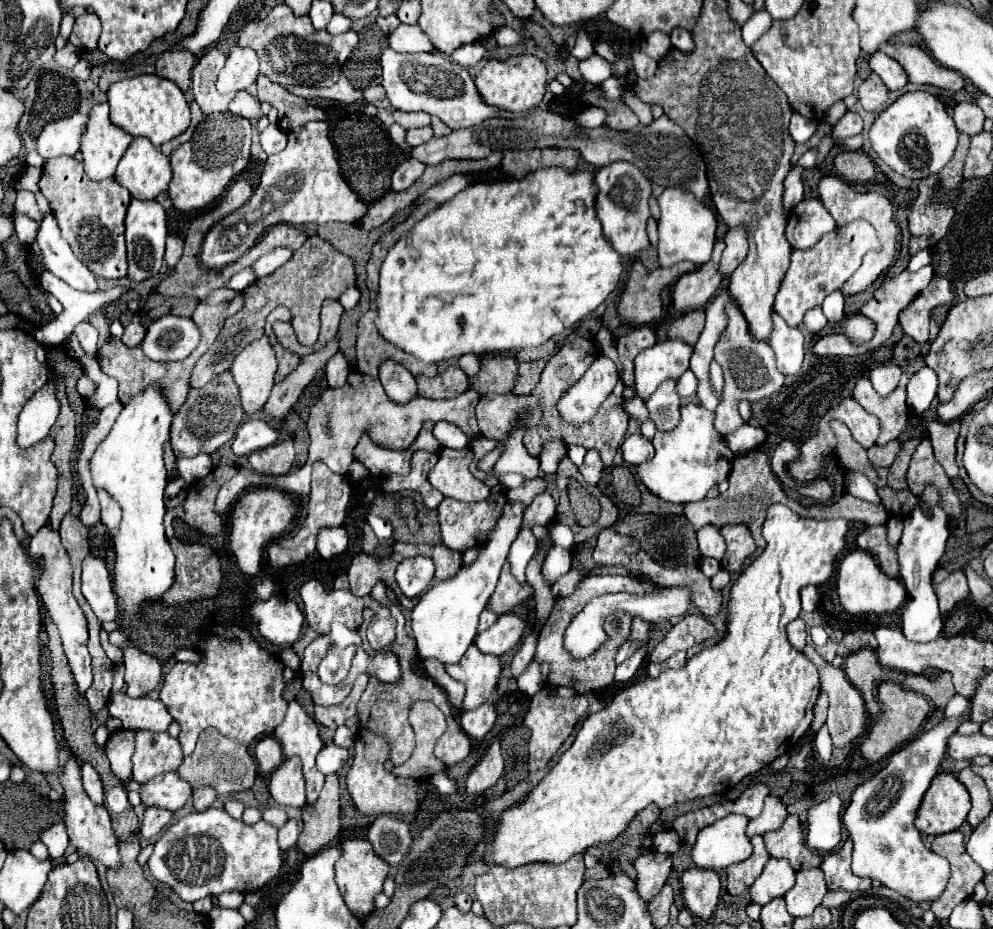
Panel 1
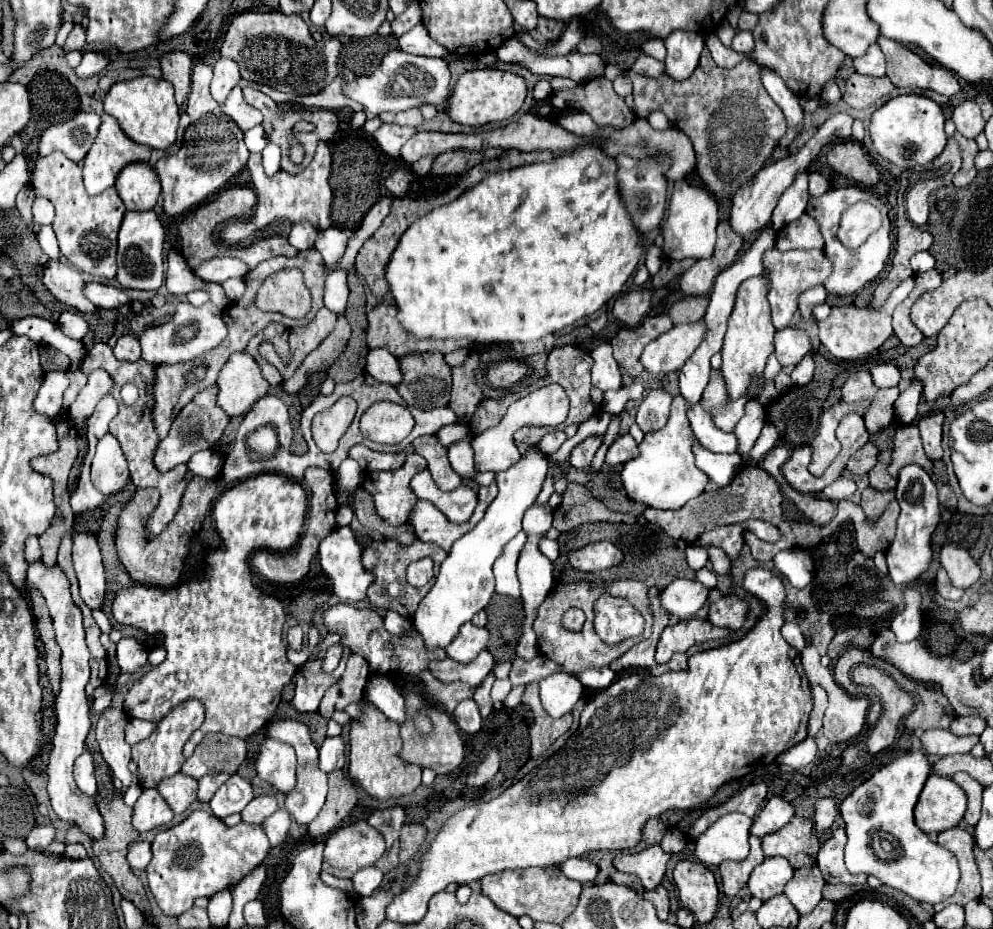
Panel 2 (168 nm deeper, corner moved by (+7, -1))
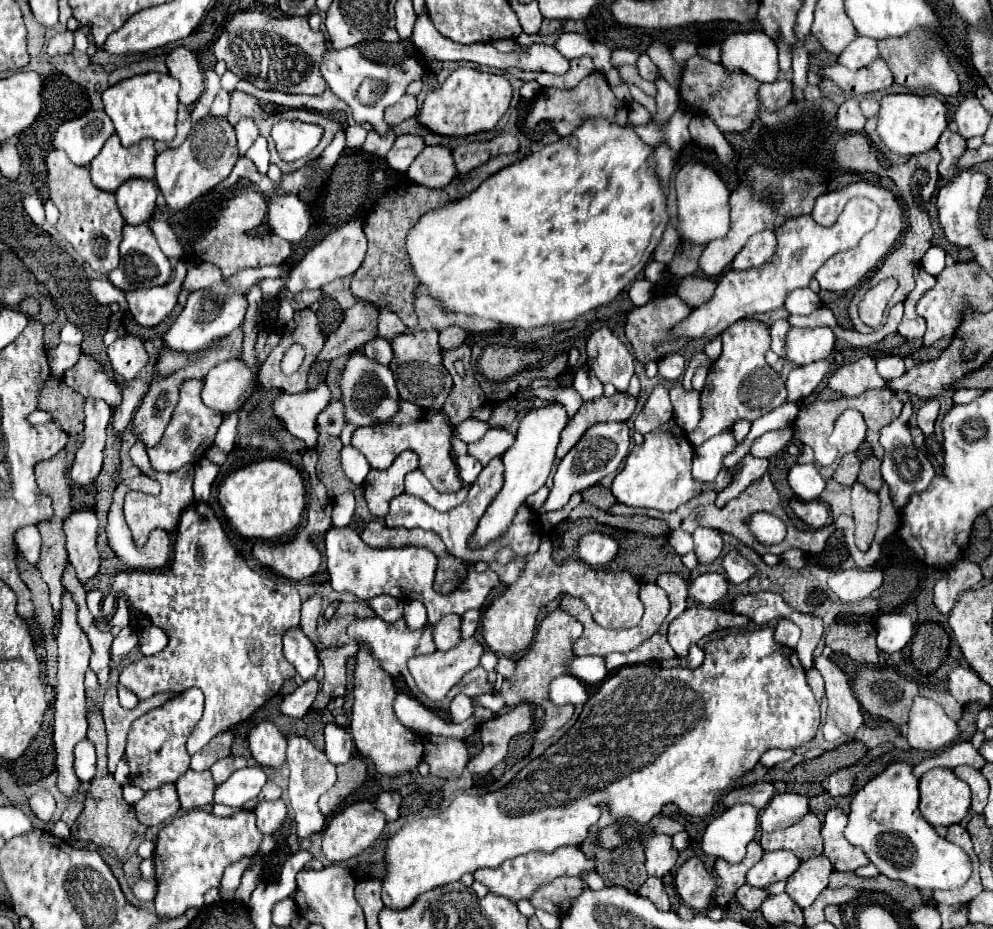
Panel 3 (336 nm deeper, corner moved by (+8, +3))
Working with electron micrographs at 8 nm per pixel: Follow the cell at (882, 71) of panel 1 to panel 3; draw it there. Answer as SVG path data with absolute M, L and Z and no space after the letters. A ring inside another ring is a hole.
M856 37L838 55L838 63L848 69L860 69L860 67L872 63L876 57L878 57L876 41L870 37Z

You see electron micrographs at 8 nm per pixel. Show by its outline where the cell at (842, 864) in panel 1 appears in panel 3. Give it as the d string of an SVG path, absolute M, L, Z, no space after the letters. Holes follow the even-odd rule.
M834 807L826 813L822 837L824 837L824 855L830 859L836 871L856 871L862 865L868 865L868 857L860 847L854 847L844 837L844 827L848 817L842 809Z

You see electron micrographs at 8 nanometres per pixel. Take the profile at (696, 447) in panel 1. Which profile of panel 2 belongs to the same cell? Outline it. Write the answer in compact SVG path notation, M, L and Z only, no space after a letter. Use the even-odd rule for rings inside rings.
M681 395L675 397L671 403L671 415L667 425L659 431L645 433L643 441L639 443L639 457L623 467L623 487L633 501L645 503L647 507L655 509L679 509L705 489L707 475L695 465L695 435L691 431L687 411L689 403Z

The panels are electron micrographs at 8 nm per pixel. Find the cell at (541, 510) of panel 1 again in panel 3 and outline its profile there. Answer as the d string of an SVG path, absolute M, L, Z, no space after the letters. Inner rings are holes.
M604 421L604 423L594 423L582 439L566 453L566 457L560 461L558 471L554 475L554 487L546 499L546 503L540 507L540 513L556 511L562 509L572 493L580 493L586 487L596 485L602 477L618 471L620 463L626 459L630 453L630 427L622 421Z

